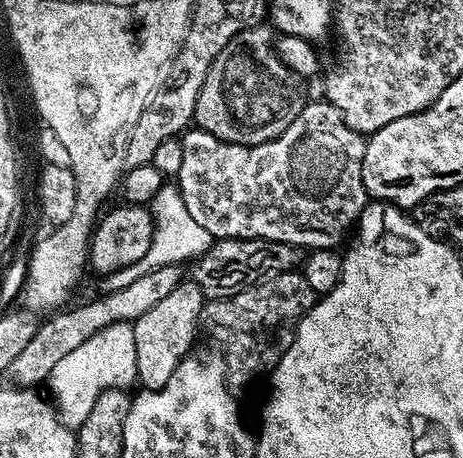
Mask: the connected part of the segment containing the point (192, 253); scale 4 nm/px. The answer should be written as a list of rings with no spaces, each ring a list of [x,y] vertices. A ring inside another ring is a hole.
[[[164,183],[161,191],[151,199],[149,211],[152,218],[155,219],[155,233],[153,234],[153,242],[145,253],[145,258],[141,258],[141,262],[133,262],[133,266],[129,266],[125,270],[114,272],[113,275],[106,277],[105,284],[107,284],[108,289],[114,290],[129,286],[129,282],[141,278],[141,274],[145,274],[157,266],[169,266],[170,264],[183,264],[184,262],[194,261],[196,258],[204,256],[211,248],[213,237],[209,234],[209,230],[205,230],[205,226],[200,226],[189,215],[183,196],[174,183]]]

